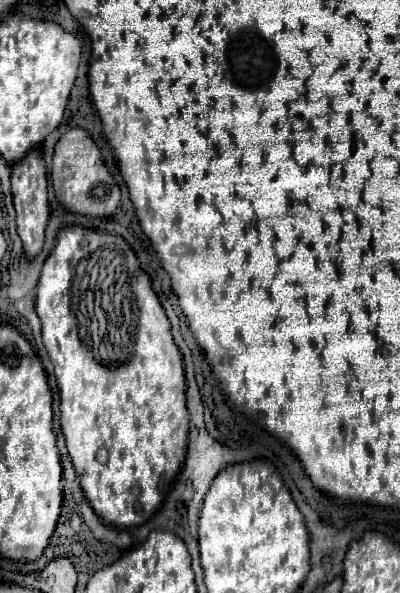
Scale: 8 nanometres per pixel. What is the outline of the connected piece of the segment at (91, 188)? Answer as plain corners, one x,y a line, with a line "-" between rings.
69,129
55,145
51,181
57,201
71,213
85,217
111,217
119,205
119,187
111,173
107,171
99,147
93,143
87,131

